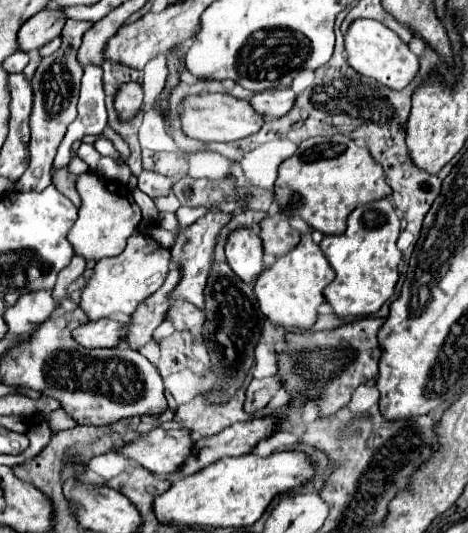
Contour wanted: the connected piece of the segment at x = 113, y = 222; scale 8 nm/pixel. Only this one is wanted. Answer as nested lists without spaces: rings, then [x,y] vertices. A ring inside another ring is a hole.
[[[87,171],[77,177],[77,191],[83,205],[79,207],[79,219],[67,235],[69,243],[75,249],[75,255],[85,257],[87,261],[99,261],[109,255],[119,255],[125,249],[129,235],[133,235],[141,221],[141,209],[133,201],[129,189],[119,181],[109,181],[99,177],[97,173]]]

